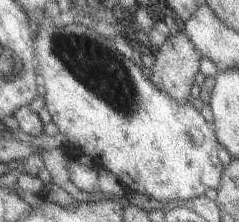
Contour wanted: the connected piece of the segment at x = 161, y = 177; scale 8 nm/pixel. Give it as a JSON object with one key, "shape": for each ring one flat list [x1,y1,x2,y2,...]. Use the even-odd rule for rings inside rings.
{"shape":[[42,16,36,38,39,72,45,87,45,107,66,140,66,146,81,149,102,169,110,171,128,193,153,197,161,203,184,201,202,196,206,189,216,189,222,173,218,161,218,143,204,117,188,105,191,99,178,103,142,73,142,67,124,57,113,38,106,38,81,24,56,24]]}

